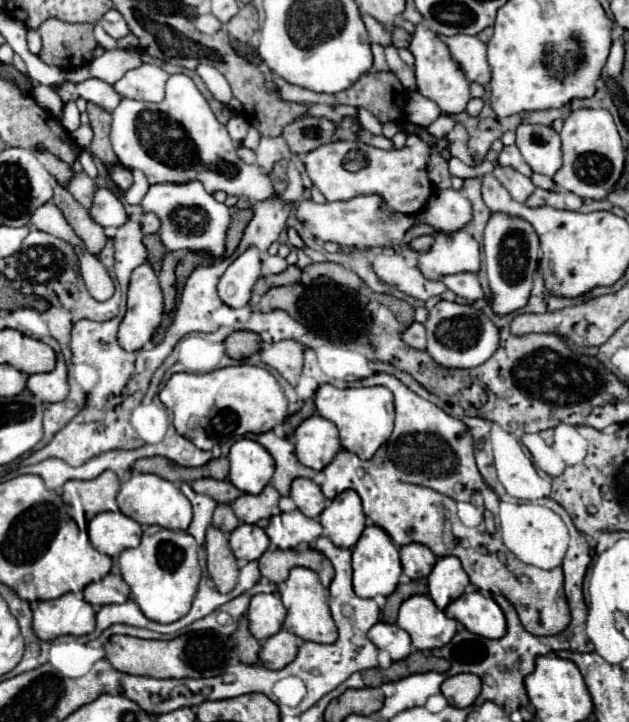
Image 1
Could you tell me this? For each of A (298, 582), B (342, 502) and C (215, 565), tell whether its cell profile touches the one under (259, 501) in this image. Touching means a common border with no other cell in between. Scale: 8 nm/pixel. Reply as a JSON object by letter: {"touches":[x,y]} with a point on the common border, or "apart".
{"A":"apart","B":"apart","C":"apart"}

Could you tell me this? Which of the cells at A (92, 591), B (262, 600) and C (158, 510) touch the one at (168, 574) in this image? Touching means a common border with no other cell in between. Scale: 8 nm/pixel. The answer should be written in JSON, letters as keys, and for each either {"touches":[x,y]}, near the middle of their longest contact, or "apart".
{"A":{"touches":[125,582]},"B":"apart","C":{"touches":[165,527]}}

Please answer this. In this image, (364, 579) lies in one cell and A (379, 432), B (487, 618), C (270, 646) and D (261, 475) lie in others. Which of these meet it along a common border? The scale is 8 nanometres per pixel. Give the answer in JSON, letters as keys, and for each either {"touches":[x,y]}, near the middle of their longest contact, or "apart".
{"A":"apart","B":"apart","C":"apart","D":"apart"}

